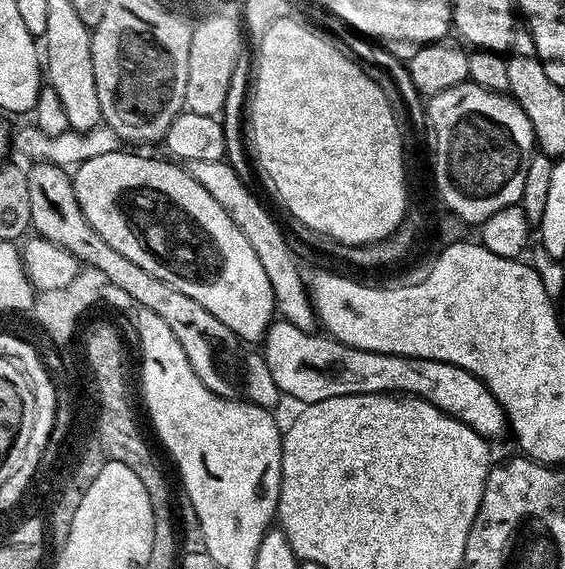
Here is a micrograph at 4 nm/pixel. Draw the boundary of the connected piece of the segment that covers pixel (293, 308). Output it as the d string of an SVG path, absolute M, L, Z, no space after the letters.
M225 159L192 161L188 164L188 170L193 179L200 181L200 185L204 185L204 189L208 189L208 193L212 193L212 197L216 197L220 205L224 205L232 221L236 221L240 233L248 237L248 245L252 245L256 257L260 257L260 265L264 265L264 273L268 276L268 285L272 285L277 314L292 325L296 325L296 329L314 331L319 322L317 315L314 314L308 283L305 278L302 280L302 271L294 260L294 251L290 248L281 225L266 212L265 205L253 195L255 192L246 187L244 181L240 181L240 177L236 177L236 169L232 169L232 165Z

